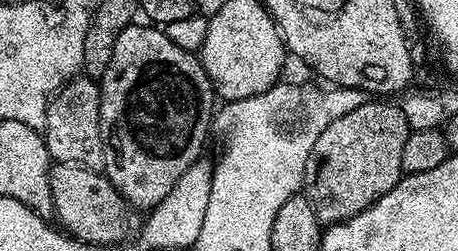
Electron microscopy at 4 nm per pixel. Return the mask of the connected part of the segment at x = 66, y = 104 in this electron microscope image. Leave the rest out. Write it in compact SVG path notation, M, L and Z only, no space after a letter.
M84 74L68 80L49 101L43 135L50 161L78 164L84 168L100 169L105 163L105 147L101 141L101 85Z

